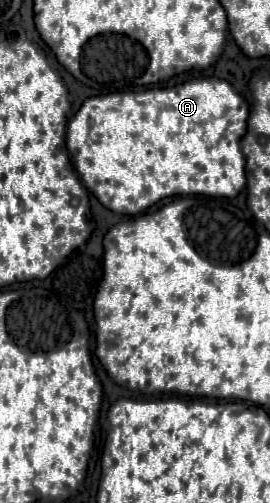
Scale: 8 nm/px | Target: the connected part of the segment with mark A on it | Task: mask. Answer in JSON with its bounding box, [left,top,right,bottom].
[66,78,250,216]

